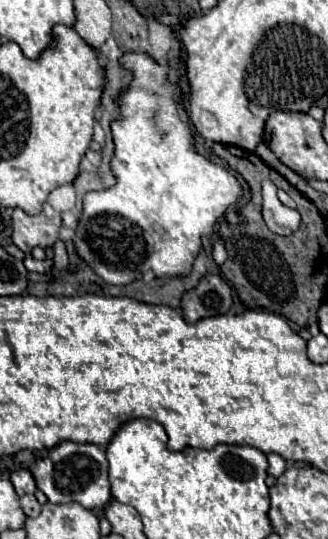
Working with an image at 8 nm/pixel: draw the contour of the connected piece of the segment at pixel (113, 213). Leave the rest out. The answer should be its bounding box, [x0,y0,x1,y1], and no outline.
[74,53,244,285]

